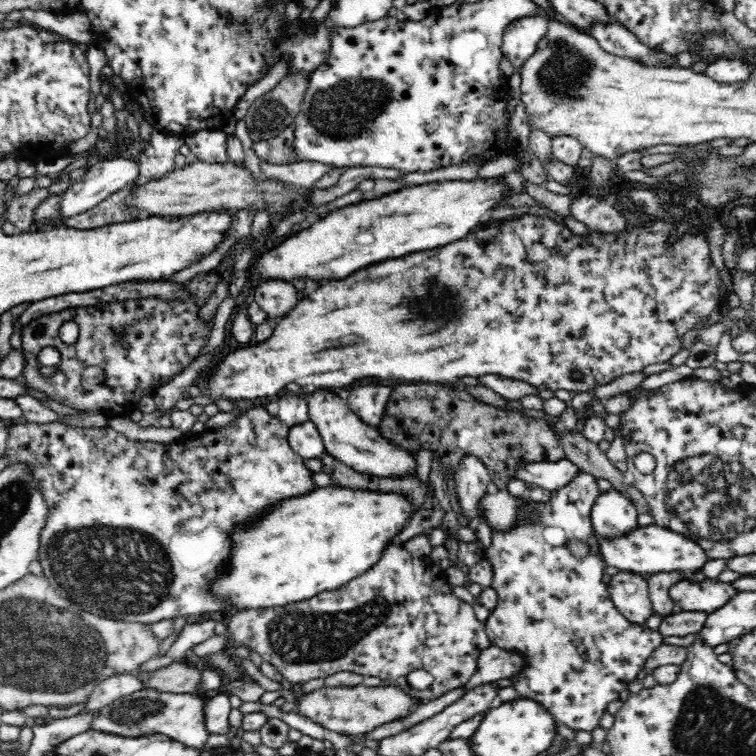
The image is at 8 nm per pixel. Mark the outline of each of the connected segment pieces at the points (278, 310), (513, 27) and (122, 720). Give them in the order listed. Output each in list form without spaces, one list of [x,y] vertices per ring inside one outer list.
[[[283,280],[258,282],[254,298],[260,308],[272,318],[283,317],[294,308],[299,300],[299,291]]]
[[[540,15],[524,16],[512,21],[504,30],[501,50],[513,70],[518,70],[538,48],[538,42],[547,36],[548,22]]]
[[[146,688],[121,696],[96,712],[91,728],[120,736],[139,737],[146,735],[166,735],[188,747],[204,748],[210,736],[205,725],[204,707],[207,698],[195,694],[174,694]]]

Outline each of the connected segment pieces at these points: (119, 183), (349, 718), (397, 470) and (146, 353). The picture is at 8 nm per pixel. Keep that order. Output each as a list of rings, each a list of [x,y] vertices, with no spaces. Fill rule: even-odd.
[[[122,155],[88,164],[88,169],[84,173],[82,179],[71,184],[64,190],[62,198],[60,198],[60,206],[58,206],[58,216],[52,218],[52,220],[44,220],[42,224],[34,222],[33,227],[29,229],[28,232],[33,232],[33,230],[46,230],[46,228],[60,226],[64,219],[82,214],[83,212],[90,210],[90,208],[94,208],[94,206],[100,204],[100,202],[115,192],[128,187],[132,183],[132,180],[136,180],[139,175],[140,169],[138,169],[138,163],[134,163],[132,158],[124,159]]]
[[[362,684],[339,688],[323,686],[317,691],[302,696],[297,704],[297,713],[328,730],[354,737],[372,732],[387,722],[408,716],[420,702],[416,696],[410,696],[401,688],[392,685],[368,687]]]
[[[332,390],[314,391],[306,396],[308,420],[312,421],[322,437],[328,455],[336,458],[346,467],[358,473],[368,473],[378,477],[407,476],[416,473],[415,455],[404,449],[394,447],[383,439],[376,427],[366,424],[348,407],[347,400],[342,400]]]
[[[202,273],[192,280],[183,282],[191,292],[187,301],[164,301],[156,297],[128,299],[104,303],[104,306],[76,306],[42,314],[21,331],[25,366],[22,380],[28,387],[45,392],[52,401],[74,408],[100,412],[106,417],[132,415],[137,417],[137,408],[143,396],[151,396],[160,380],[178,375],[199,354],[208,340],[213,322],[201,324],[196,318],[198,308],[216,288],[216,276]],[[65,322],[75,322],[80,329],[79,338],[72,344],[64,344],[59,330]],[[126,331],[126,336],[117,342],[115,335]],[[46,347],[55,348],[61,355],[59,364],[52,374],[45,376],[38,360],[38,353]],[[89,366],[98,366],[104,371],[102,384],[92,390],[82,386],[82,373]]]

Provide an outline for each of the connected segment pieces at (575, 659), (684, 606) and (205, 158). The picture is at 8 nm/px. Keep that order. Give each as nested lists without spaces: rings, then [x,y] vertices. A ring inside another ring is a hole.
[[[580,471],[578,476],[572,479],[570,484],[550,491],[550,498],[544,502],[534,502],[533,500],[524,499],[524,504],[520,504],[520,516],[514,520],[514,526],[508,530],[491,530],[491,543],[484,547],[483,558],[490,561],[492,565],[492,584],[490,587],[498,595],[497,606],[489,612],[484,620],[484,630],[490,639],[490,645],[498,647],[510,653],[518,653],[524,657],[524,666],[520,672],[507,678],[511,681],[512,688],[520,695],[520,698],[532,699],[542,704],[548,712],[554,717],[556,722],[574,730],[592,731],[599,726],[600,718],[607,712],[608,705],[618,700],[618,694],[628,688],[628,684],[635,678],[638,678],[640,668],[645,666],[646,659],[662,644],[663,636],[655,630],[645,625],[632,625],[626,617],[622,616],[612,603],[609,591],[609,583],[604,581],[604,569],[607,564],[601,558],[599,552],[600,537],[595,533],[591,521],[592,507],[595,500],[600,496],[598,490],[597,478],[592,474]]]
[[[682,579],[668,588],[669,604],[675,612],[702,611],[710,614],[726,605],[736,594],[730,582],[718,579]]]
[[[199,130],[184,136],[194,159],[206,163],[228,163],[227,134],[223,130]]]

